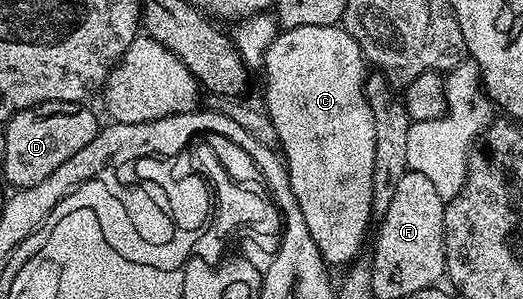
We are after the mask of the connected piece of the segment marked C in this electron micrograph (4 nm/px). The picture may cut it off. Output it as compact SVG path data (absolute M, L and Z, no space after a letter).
M339 25L293 27L276 32L261 66L261 73L267 76L267 90L263 93L264 99L267 100L265 111L269 115L273 127L277 127L277 139L281 146L281 153L283 149L282 156L285 158L287 178L291 184L293 195L297 199L297 207L301 207L301 219L305 219L305 227L309 227L309 235L313 235L313 243L317 243L317 251L323 256L324 262L331 267L334 265L350 266L362 254L359 252L363 249L363 240L367 237L367 228L371 225L371 217L373 218L371 208L373 203L373 155L377 152L377 138L373 132L373 111L369 111L369 103L365 99L363 90L368 72L369 66L363 60L361 47L353 39L353 35L349 35L347 30Z

